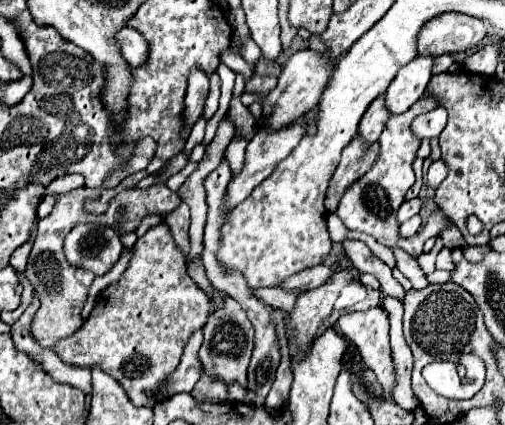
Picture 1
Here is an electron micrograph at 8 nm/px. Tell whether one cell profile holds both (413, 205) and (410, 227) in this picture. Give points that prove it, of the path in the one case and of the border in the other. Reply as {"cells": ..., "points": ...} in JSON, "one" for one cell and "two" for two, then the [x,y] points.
{"cells":"two","points":[[399,225],[406,222],[413,216],[419,214]]}

